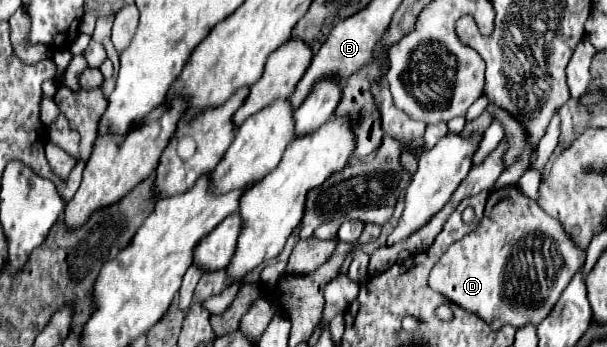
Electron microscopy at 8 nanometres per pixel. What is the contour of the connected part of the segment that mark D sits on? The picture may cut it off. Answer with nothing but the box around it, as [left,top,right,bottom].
[429,185,585,329]

